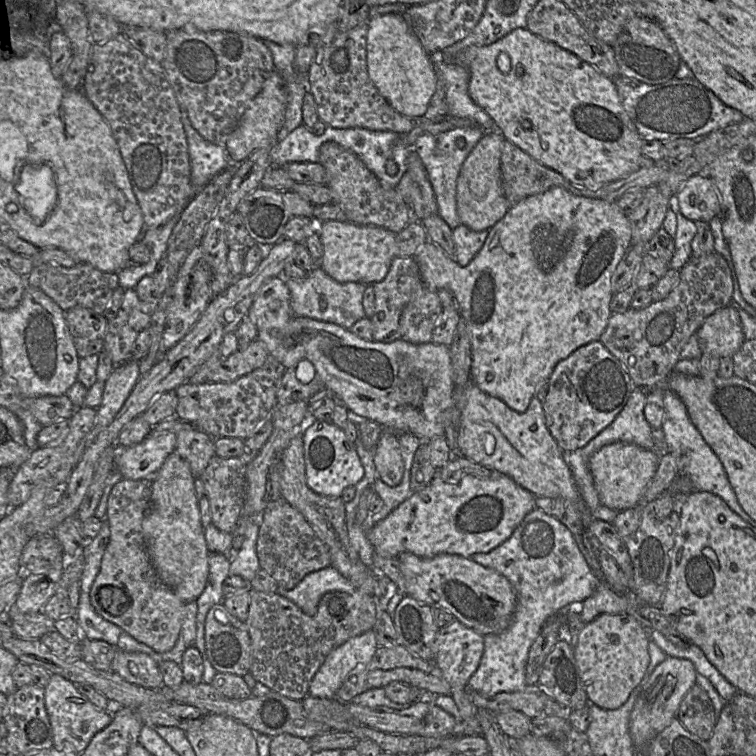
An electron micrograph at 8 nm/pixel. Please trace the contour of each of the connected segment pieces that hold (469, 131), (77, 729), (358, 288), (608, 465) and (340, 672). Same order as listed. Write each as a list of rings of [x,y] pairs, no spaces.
[[[480,126],[458,127],[438,134],[423,134],[413,144],[431,183],[438,214],[451,229],[461,225],[456,206],[456,184],[463,162],[486,132]]]
[[[52,674],[45,689],[45,707],[53,732],[53,747],[64,749],[65,745],[72,745],[75,751],[82,753],[96,733],[108,726],[112,721],[112,713],[96,707],[83,695],[76,684],[59,674]]]
[[[315,267],[304,280],[285,279],[285,283],[290,291],[291,309],[297,316],[335,323],[346,329],[350,329],[358,320],[366,316],[363,295],[367,285],[363,283],[340,283],[320,267]]]
[[[615,442],[595,452],[589,459],[589,469],[600,503],[618,512],[637,505],[657,471],[663,451],[663,448],[648,450],[631,443]]]
[[[374,630],[350,638],[332,650],[310,682],[308,693],[316,698],[332,699],[358,666],[367,664],[378,647]]]

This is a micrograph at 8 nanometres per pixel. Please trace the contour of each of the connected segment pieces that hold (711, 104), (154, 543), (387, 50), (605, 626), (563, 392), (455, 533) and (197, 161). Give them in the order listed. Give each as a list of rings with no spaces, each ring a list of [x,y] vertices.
[[[629,77],[612,78],[623,108],[644,140],[667,142],[676,139],[699,140],[708,133],[741,122],[744,115],[725,105],[695,77],[673,78],[665,83],[649,85]]]
[[[176,451],[171,453],[152,477],[151,506],[142,522],[151,564],[162,582],[185,603],[200,596],[209,574],[209,550],[194,481],[189,463]]]
[[[388,13],[368,20],[367,71],[379,93],[400,114],[420,119],[436,89],[436,72],[429,53],[401,14]]]
[[[601,614],[584,625],[574,647],[578,674],[586,691],[588,703],[604,710],[615,710],[642,684],[650,663],[648,631],[633,616]]]
[[[599,340],[576,349],[555,366],[543,403],[546,425],[563,451],[585,447],[609,426],[626,405],[636,385],[628,371]]]
[[[494,472],[489,478],[467,475],[457,483],[444,482],[439,476],[435,476],[426,487],[419,491],[412,492],[410,496],[390,512],[385,519],[371,526],[367,530],[367,538],[372,544],[374,552],[382,557],[398,557],[401,553],[410,552],[422,558],[433,558],[439,554],[454,554],[470,558],[475,553],[488,553],[507,540],[524,517],[536,508],[535,502],[536,497],[532,493],[518,485],[511,477],[498,472]]]
[[[181,109],[181,119],[188,142],[191,166],[191,183],[196,190],[202,189],[215,175],[231,163],[225,145],[211,143],[192,126],[187,111]]]

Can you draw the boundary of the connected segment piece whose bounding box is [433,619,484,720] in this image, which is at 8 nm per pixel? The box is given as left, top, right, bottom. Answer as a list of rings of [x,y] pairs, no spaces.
[[[455,619],[450,625],[440,628],[433,644],[434,664],[441,670],[444,678],[450,685],[450,694],[453,697],[462,719],[475,717],[477,707],[468,696],[468,681],[479,667],[484,651],[484,636],[471,628],[466,627]]]

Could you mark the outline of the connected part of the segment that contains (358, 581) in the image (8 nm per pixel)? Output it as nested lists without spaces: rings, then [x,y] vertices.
[[[299,432],[291,440],[289,446],[283,453],[280,488],[281,497],[303,514],[319,539],[328,546],[331,565],[347,578],[356,590],[373,596],[377,603],[377,599],[385,595],[388,584],[393,582],[388,577],[381,576],[375,569],[364,565],[352,547],[346,523],[345,502],[342,496],[323,496],[315,493],[307,485],[303,432]]]

